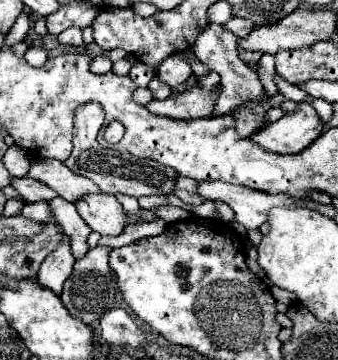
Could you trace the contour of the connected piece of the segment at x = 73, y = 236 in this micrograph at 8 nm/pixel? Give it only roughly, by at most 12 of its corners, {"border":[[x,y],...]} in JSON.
{"border":[[56,197],[48,201],[52,219],[70,237],[72,255],[86,251],[90,227],[76,207]]}

